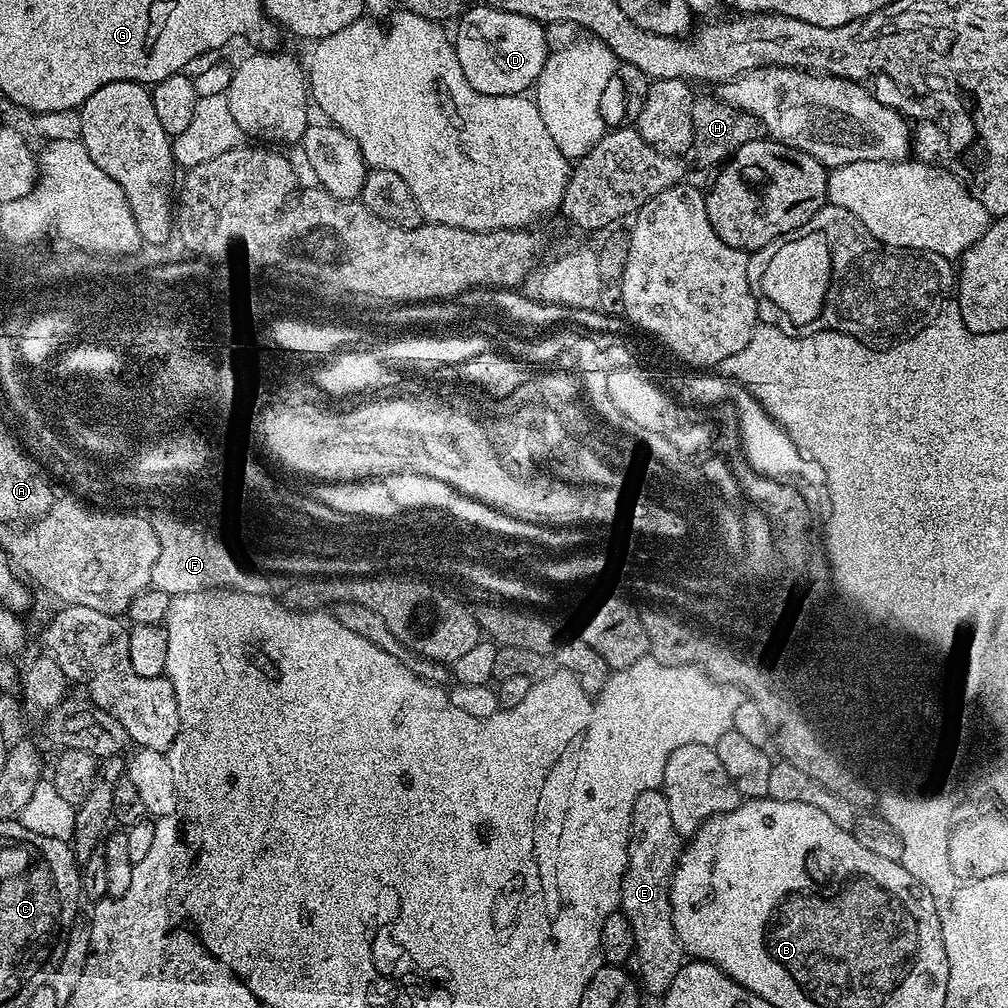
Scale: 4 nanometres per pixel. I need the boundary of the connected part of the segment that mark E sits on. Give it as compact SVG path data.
M651 788L638 794L632 807L628 861L620 887L619 911L630 918L630 927L634 929L634 960L640 963L639 983L647 995L649 992L655 998L663 998L668 993L674 978L678 978L678 970L682 970L686 962L684 945L676 936L670 906L672 875L681 851L682 838L674 830L670 805L663 791Z

